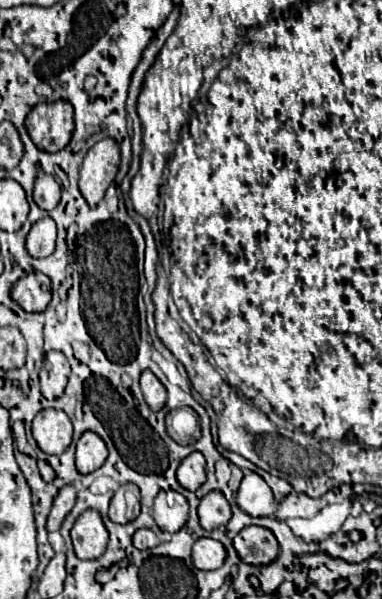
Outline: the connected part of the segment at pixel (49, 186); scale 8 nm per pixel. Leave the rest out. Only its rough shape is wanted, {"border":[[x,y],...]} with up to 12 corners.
{"border":[[52,175],[34,181],[32,197],[52,211],[60,201],[60,185]]}

